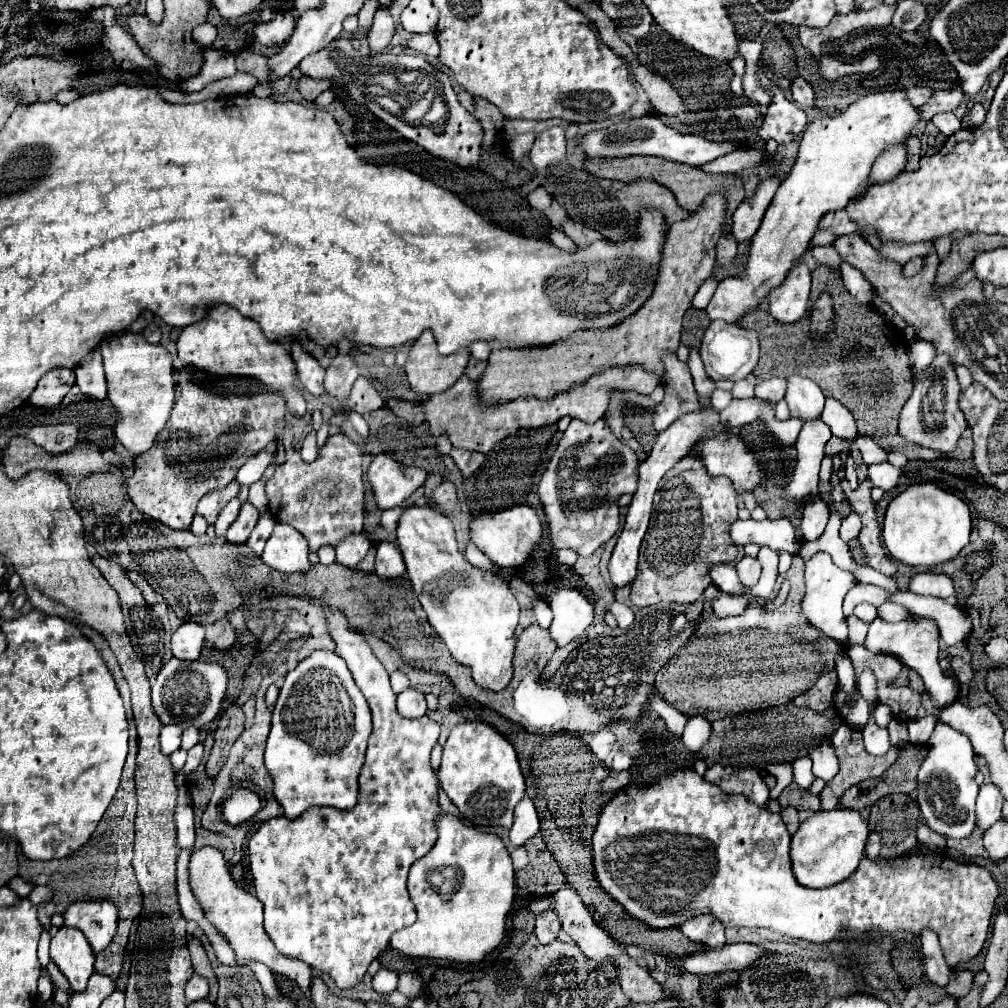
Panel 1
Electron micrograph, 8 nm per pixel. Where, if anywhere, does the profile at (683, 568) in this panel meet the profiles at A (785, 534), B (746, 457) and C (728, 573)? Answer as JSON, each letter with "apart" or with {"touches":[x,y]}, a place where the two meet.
{"A":{"touches":[729,533]},"B":{"touches":[714,475]},"C":{"touches":[707,569]}}

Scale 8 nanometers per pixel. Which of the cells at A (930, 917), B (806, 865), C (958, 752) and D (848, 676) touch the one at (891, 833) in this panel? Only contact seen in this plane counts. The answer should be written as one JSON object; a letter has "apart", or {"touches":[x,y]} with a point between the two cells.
{"A":{"touches":[889,857]},"B":{"touches":[867,838]},"C":{"touches":[918,807]},"D":"apart"}

